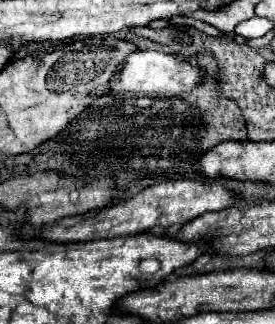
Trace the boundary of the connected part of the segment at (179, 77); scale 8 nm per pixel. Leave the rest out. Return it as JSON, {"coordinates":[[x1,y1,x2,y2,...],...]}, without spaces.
{"coordinates":[[137,50,131,52,125,60,125,66,115,74,109,82,111,92,133,92,133,94,155,94,155,96,179,96,191,92,199,84,199,70,193,68,189,62,179,62,167,52,161,50]]}

